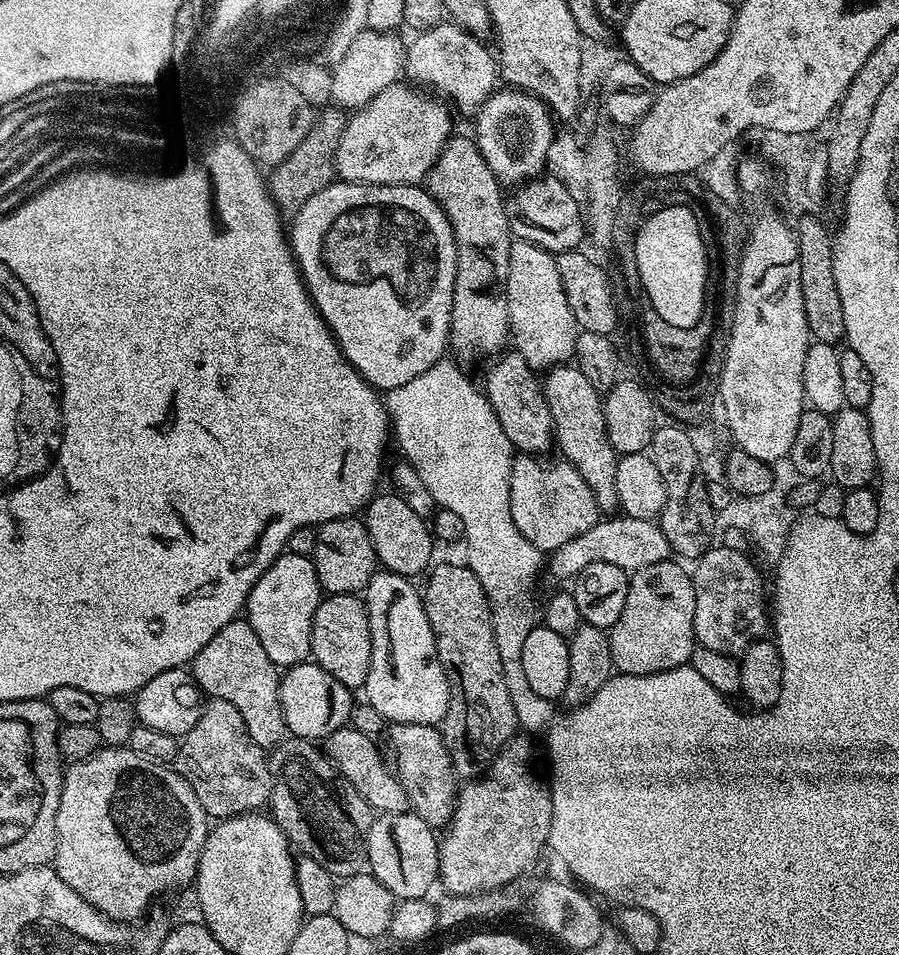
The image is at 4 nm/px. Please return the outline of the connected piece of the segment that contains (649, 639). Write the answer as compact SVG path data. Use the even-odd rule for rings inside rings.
M669 558L662 562L654 562L650 566L642 566L631 573L628 582L628 593L626 594L626 606L622 606L622 614L618 618L618 622L614 622L614 626L607 633L609 642L609 650L612 655L612 667L617 673L626 676L645 676L646 674L658 674L666 670L674 670L675 668L685 667L689 663L688 660L692 656L692 651L697 651L698 645L696 643L696 635L694 634L694 586L692 585L692 578L689 569L683 563L677 562L675 559Z

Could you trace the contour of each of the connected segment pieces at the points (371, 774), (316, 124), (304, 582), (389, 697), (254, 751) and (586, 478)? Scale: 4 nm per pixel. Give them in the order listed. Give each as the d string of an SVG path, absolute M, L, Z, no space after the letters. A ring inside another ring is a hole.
M345 726L334 730L327 736L322 748L328 759L336 765L341 776L348 779L350 786L354 786L354 790L358 790L358 794L362 794L362 798L366 798L366 802L377 813L409 811L410 805L406 798L406 790L402 790L395 771L386 763L382 752L382 757L380 757L376 743L377 741L373 737L351 726Z
M328 106L324 112L315 117L312 122L310 134L302 140L302 146L294 150L294 154L279 166L273 167L272 180L267 181L268 191L272 193L273 200L281 209L295 210L301 208L318 190L322 190L328 184L333 183L336 170L336 147L340 145L340 139L344 133L346 116L339 107Z
M287 550L279 553L273 562L254 582L248 595L246 605L246 619L250 626L254 626L254 634L262 642L266 654L270 654L270 662L274 662L281 670L293 668L296 664L305 663L312 654L312 627L314 614L318 610L322 599L322 589L318 582L315 563L302 554L294 554Z
M378 570L370 578L366 589L366 603L372 639L372 657L370 674L366 678L362 692L363 695L368 695L365 696L366 702L374 706L386 722L439 725L444 719L448 705L448 675L445 674L442 662L438 658L434 630L430 626L430 618L426 618L421 593L412 584L415 583L409 577L387 570Z
M212 698L201 707L198 722L180 740L174 767L194 790L209 818L227 818L255 813L271 801L272 771L268 762L265 749L250 738L242 714L232 703Z
M571 363L557 364L547 369L543 377L544 397L550 406L550 418L554 433L554 444L567 463L572 464L578 474L582 474L582 482L590 486L590 494L594 494L594 502L601 513L612 514L620 507L618 490L614 487L614 474L618 453L610 446L610 438L606 434L604 421L604 401L601 393L582 374L582 370Z

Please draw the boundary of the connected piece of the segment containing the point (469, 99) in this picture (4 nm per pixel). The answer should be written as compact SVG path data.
M451 22L432 27L430 31L421 32L412 39L405 51L405 77L419 85L433 88L447 99L452 98L451 103L464 112L472 114L479 111L498 84L500 75L495 53L491 53L479 37L470 35Z

